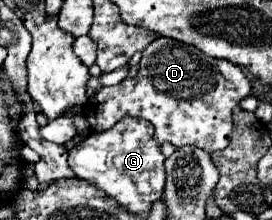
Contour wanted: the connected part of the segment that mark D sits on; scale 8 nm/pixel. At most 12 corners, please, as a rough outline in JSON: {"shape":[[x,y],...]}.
{"shape":[[158,36],[134,78],[100,88],[84,116],[124,116],[154,140],[210,154],[252,94],[240,66]]}

